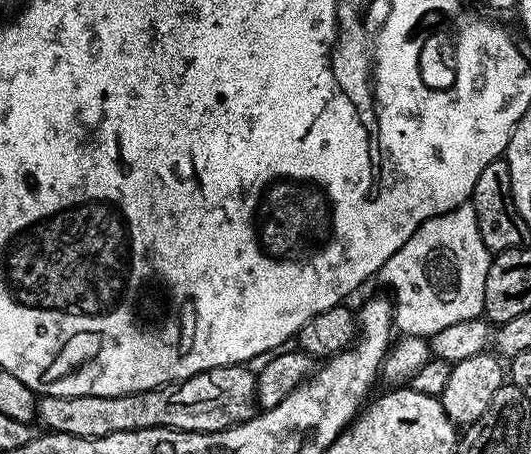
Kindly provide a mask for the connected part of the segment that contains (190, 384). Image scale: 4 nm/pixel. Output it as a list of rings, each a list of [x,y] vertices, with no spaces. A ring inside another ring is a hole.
[[[247,364],[237,366],[218,366],[212,370],[206,370],[200,374],[195,374],[192,378],[186,378],[183,382],[173,382],[169,386],[158,386],[145,392],[133,392],[125,396],[53,396],[52,394],[42,395],[38,399],[38,421],[43,421],[48,431],[57,434],[68,434],[74,438],[104,438],[113,436],[117,432],[137,432],[138,430],[152,430],[153,428],[165,428],[166,430],[192,430],[193,432],[217,432],[230,426],[236,426],[242,422],[247,422],[255,417],[257,413],[257,374],[254,369]]]

